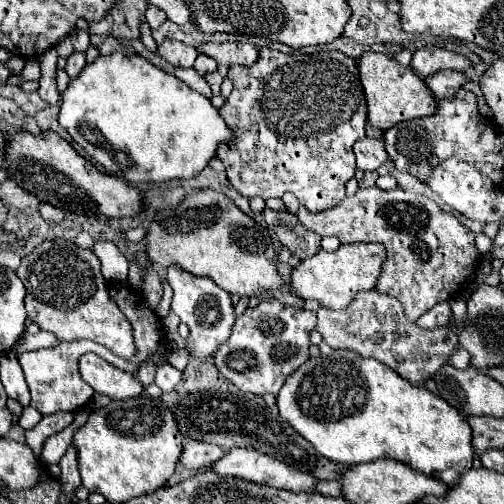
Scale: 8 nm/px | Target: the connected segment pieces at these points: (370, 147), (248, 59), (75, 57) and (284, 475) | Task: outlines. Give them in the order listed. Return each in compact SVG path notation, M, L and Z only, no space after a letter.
M373 138L357 140L353 146L353 152L357 156L357 168L363 172L377 170L389 158L383 140L373 140Z
M203 42L201 46L197 46L199 54L207 54L211 56L217 64L225 64L225 66L233 66L233 64L243 64L243 66L251 66L257 60L257 48L253 44L243 44L243 42Z
M75 52L67 58L67 66L65 66L65 72L69 74L69 78L73 80L77 76L77 72L81 72L85 68L85 54L83 52Z
M231 448L213 464L219 476L235 476L257 484L267 484L291 492L317 492L317 478L307 472L297 472L289 464L279 462L255 448Z

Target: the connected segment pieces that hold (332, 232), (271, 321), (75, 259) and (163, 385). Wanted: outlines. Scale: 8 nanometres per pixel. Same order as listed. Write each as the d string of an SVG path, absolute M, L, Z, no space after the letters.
M359 188L355 196L347 196L339 206L329 208L325 212L319 214L311 214L307 212L301 204L299 204L296 196L287 192L282 197L285 206L297 214L297 218L303 222L303 226L311 232L317 232L319 236L337 236L341 244L357 244L357 242L381 242L385 244L389 258L383 264L383 272L379 276L377 282L377 290L389 296L395 296L405 312L409 320L417 320L419 316L423 316L427 310L431 310L435 304L439 302L447 302L449 298L456 295L458 290L463 290L467 285L469 276L473 276L477 272L477 264L481 260L481 252L475 244L475 232L471 232L467 226L463 226L453 214L443 212L431 198L415 194L415 192L407 192L401 188L395 190L379 190L379 188Z
M277 300L261 302L257 308L247 308L233 324L231 336L223 342L213 362L219 374L231 380L241 392L277 394L287 376L309 360L309 334L317 326L317 316L305 308L283 306Z
M43 242L21 258L17 276L27 288L27 314L41 330L53 332L61 342L93 340L125 360L135 356L133 328L109 298L99 258L91 250L83 250L73 242Z
M164 362L157 370L154 382L163 392L173 391L181 380L182 373Z

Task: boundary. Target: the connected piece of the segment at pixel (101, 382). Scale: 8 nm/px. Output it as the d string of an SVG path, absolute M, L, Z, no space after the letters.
M95 354L81 356L81 376L97 394L105 394L113 400L127 400L143 392L137 378L127 378L125 372L113 368Z

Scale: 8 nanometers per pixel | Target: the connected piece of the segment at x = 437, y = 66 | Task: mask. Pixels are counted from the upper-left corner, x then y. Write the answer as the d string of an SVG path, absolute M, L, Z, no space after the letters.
M423 48L413 52L411 68L421 76L433 76L439 70L465 72L471 68L471 62L463 54L455 54L443 48Z

